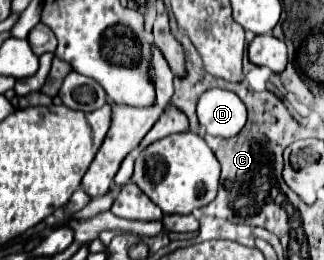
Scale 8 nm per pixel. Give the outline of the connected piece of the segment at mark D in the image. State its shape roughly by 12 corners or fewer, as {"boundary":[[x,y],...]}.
{"boundary":[[212,88],[198,100],[206,134],[232,138],[246,124],[234,92]]}

